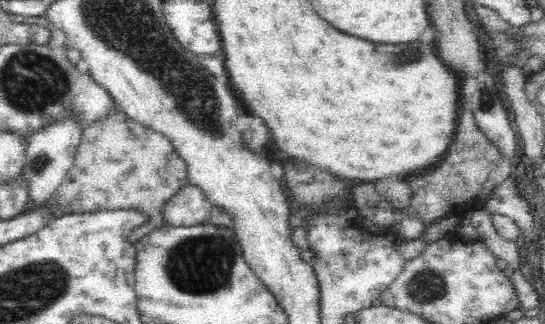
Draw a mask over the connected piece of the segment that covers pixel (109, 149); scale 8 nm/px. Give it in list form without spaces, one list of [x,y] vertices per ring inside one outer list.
[[[116,106],[105,115],[86,123],[80,145],[68,174],[54,189],[46,206],[65,213],[132,208],[150,215],[148,224],[129,236],[136,244],[164,224],[164,208],[175,193],[188,184],[187,164],[168,138],[152,126],[134,121]]]

